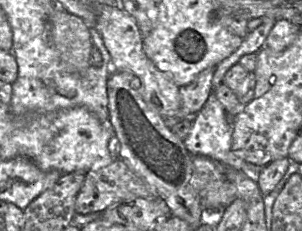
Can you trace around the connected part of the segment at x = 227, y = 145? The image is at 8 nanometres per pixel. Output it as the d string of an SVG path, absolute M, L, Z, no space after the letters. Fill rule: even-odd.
M211 92L203 107L193 116L192 127L189 134L183 139L183 144L191 156L202 155L217 160L243 171L251 179L257 181L257 176L262 167L248 163L232 153L232 135L232 121L214 92Z

